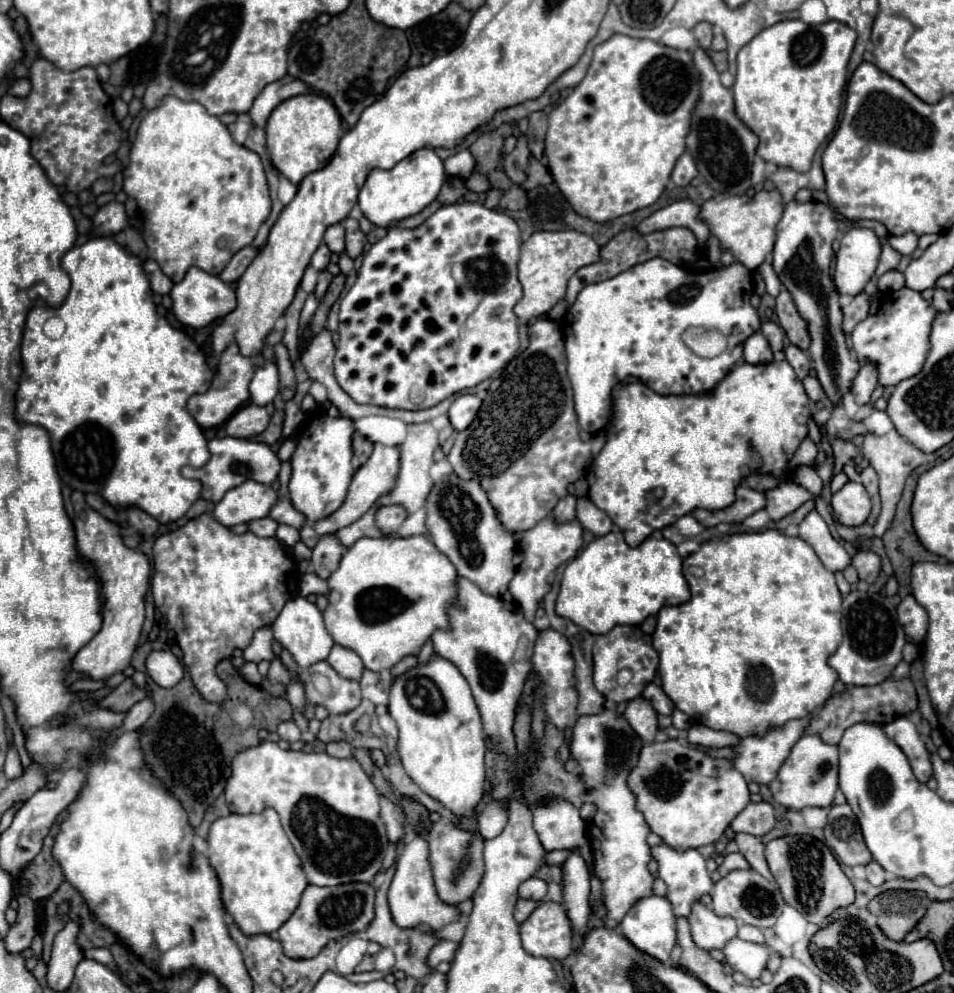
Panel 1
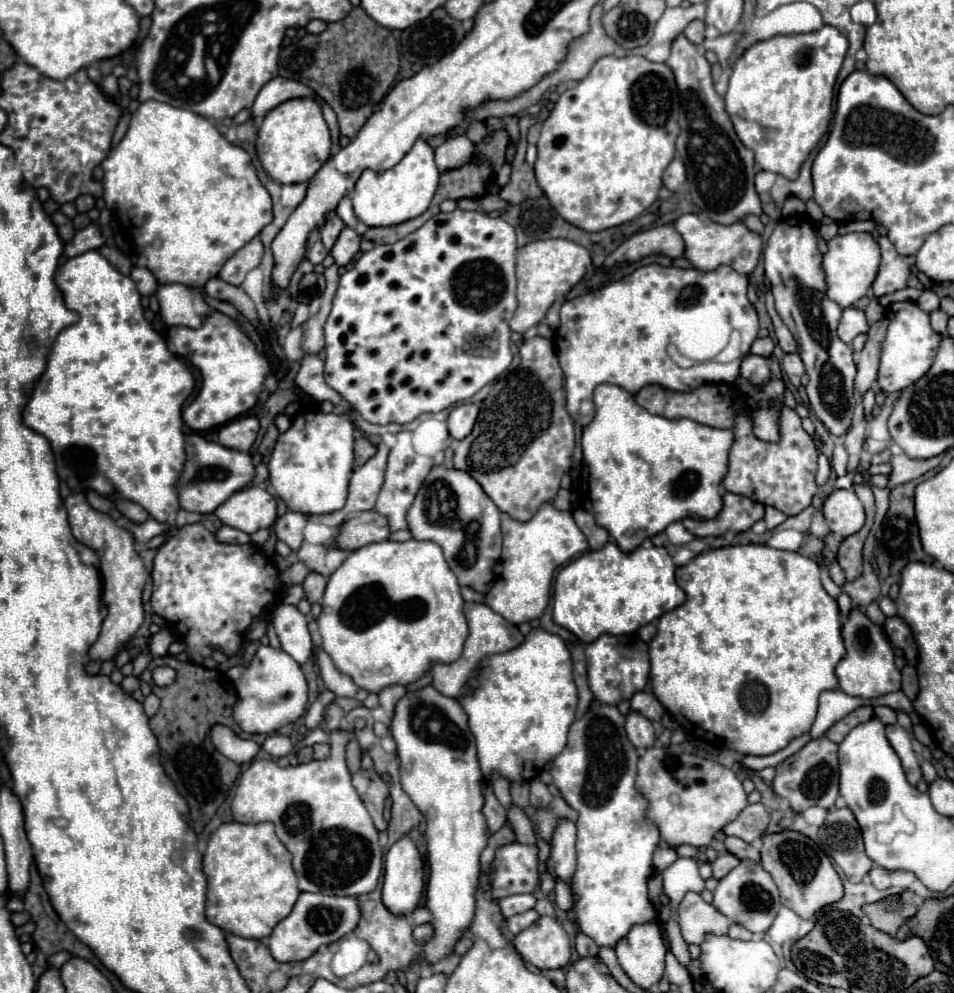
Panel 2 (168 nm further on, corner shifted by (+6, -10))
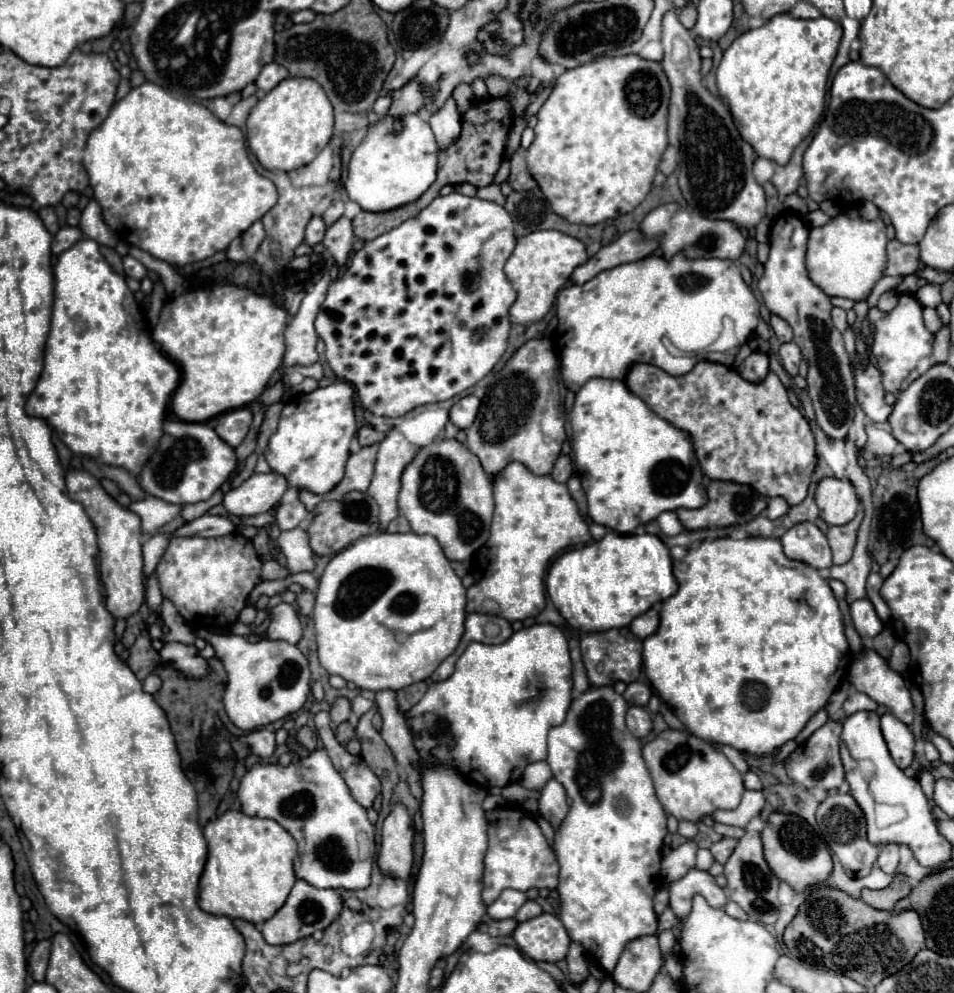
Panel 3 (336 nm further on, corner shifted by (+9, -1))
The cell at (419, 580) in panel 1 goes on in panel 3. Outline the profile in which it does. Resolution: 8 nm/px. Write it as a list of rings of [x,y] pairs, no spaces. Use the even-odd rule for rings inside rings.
[[[387,531],[365,535],[337,553],[319,579],[313,609],[319,661],[329,675],[341,675],[369,691],[397,691],[425,681],[457,649],[465,633],[465,593],[461,579],[433,535]]]

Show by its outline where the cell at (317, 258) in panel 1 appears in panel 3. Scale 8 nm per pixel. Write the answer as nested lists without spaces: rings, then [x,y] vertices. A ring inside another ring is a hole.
[[[313,217],[313,219],[309,221],[309,225],[307,225],[307,231],[305,231],[305,243],[307,243],[309,247],[315,247],[317,243],[323,241],[325,231],[327,231],[327,227],[325,227],[323,219],[321,219],[321,217]]]

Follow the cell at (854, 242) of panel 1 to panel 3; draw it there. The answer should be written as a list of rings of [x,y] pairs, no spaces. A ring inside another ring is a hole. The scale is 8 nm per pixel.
[[[833,217],[827,225],[815,227],[809,233],[807,247],[807,271],[811,281],[821,287],[829,297],[845,297],[845,299],[867,299],[873,285],[883,277],[885,269],[885,223],[865,221],[865,219],[849,219],[849,217]]]

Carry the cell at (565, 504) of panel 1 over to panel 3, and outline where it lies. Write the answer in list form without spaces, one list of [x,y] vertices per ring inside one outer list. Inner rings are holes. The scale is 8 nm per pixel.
[[[561,455],[561,457],[557,459],[551,477],[553,477],[557,483],[567,483],[567,479],[571,477],[571,459],[569,459],[567,455]]]

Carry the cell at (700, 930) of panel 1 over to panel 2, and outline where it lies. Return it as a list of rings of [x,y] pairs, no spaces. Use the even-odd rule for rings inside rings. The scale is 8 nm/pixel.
[[[688,892],[684,896],[684,900],[680,902],[680,906],[676,908],[676,918],[678,918],[678,924],[682,928],[682,936],[688,944],[700,944],[704,940],[704,936],[710,932],[710,934],[726,934],[728,932],[728,926],[730,926],[730,920],[724,918],[724,914],[720,914],[712,904],[704,902],[700,894],[696,892]]]

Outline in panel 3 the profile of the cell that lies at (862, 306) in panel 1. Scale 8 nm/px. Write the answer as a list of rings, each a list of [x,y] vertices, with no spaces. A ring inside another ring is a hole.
[[[835,307],[833,311],[831,311],[831,317],[833,317],[833,323],[835,323],[835,327],[843,333],[845,329],[851,329],[853,325],[849,325],[847,323],[847,311],[845,309],[841,309],[841,307]]]

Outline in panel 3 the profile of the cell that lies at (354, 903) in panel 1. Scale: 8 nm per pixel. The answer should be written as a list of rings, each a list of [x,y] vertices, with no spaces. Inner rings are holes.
[[[299,879],[295,883],[295,887],[291,889],[285,905],[269,921],[265,921],[259,929],[261,929],[261,933],[269,945],[289,945],[289,943],[295,943],[303,937],[313,935],[315,931],[327,929],[339,917],[341,911],[343,911],[343,901],[341,901],[339,891],[317,889],[317,887],[309,885],[307,881]]]

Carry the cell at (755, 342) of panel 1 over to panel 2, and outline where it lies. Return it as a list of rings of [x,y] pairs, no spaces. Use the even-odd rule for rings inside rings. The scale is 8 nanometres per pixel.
[[[754,354],[744,356],[742,366],[740,366],[740,378],[744,378],[756,390],[762,388],[770,380],[768,360],[762,356],[754,356]]]

